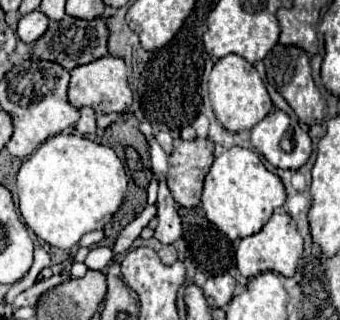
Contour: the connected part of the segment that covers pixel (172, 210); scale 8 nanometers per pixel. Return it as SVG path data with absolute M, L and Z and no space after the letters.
M159 183L159 209L157 219L159 225L155 229L155 239L161 243L173 243L181 237L181 219L177 213L177 203L173 201L165 183Z

